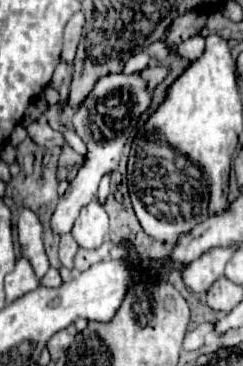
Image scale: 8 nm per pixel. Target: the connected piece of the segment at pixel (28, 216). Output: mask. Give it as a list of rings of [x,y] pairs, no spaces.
[[[27,207],[19,211],[17,237],[19,237],[23,257],[29,259],[37,279],[41,279],[49,271],[49,261],[47,261],[45,249],[43,249],[43,239],[41,239],[43,237],[43,227],[41,227],[39,217]]]

